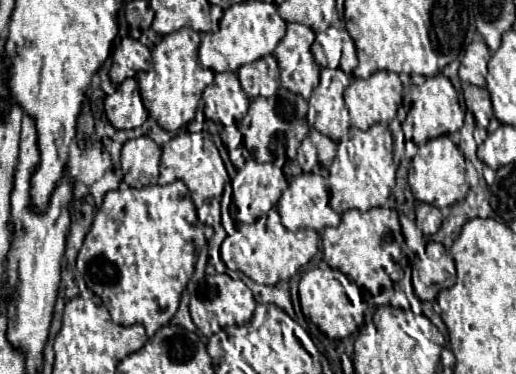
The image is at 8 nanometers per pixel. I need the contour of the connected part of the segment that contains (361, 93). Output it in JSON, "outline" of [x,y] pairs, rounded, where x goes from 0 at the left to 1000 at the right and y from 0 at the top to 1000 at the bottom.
{"outline":[[[725,193],[717,209],[690,209],[667,246],[678,321],[690,342],[709,348],[721,332],[752,332],[779,273],[781,227],[767,193]]]}

